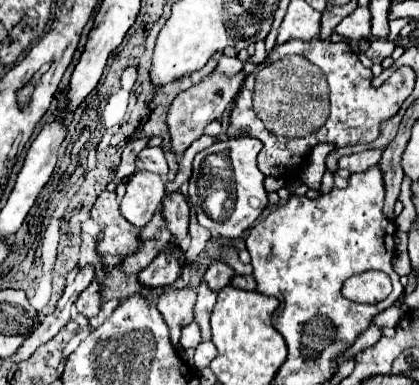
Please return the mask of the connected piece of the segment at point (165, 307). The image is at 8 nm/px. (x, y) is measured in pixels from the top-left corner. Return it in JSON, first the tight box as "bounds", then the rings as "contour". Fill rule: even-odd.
{"bounds":[158,285,196,345],"contour":[[[186,285],[182,289],[166,289],[158,297],[158,309],[170,327],[170,339],[176,345],[184,325],[192,323],[192,307],[196,299],[196,287]]]}

